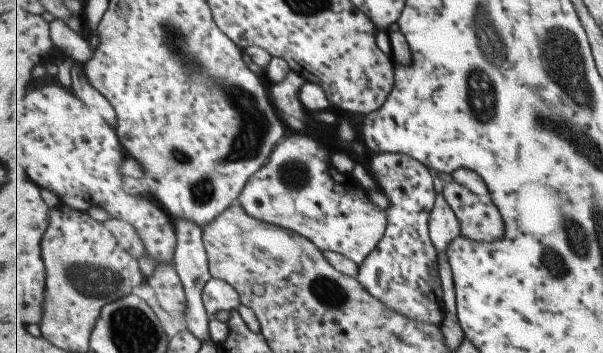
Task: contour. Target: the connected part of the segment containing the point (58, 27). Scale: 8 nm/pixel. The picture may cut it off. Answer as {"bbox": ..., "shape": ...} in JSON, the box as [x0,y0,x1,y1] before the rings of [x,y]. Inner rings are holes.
{"bbox":[49,18,92,63],"shape":[[[61,18],[49,22],[50,39],[63,56],[70,57],[75,63],[85,63],[92,55],[88,42],[76,34]]]}

